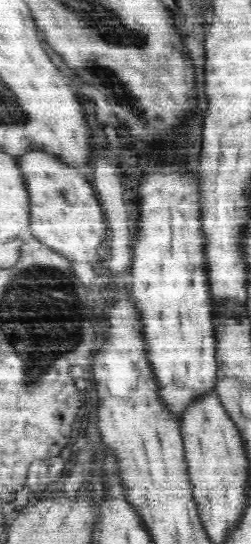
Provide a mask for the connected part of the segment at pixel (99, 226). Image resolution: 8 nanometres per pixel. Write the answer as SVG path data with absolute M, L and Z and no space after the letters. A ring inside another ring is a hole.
M42 151L18 157L18 163L29 191L30 218L28 236L38 239L42 244L62 252L66 258L77 263L98 262L98 246L104 242L106 224L100 201L86 180L54 155Z

